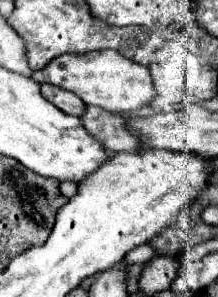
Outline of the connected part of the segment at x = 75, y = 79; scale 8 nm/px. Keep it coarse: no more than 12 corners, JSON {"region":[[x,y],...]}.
{"region":[[113,50],[57,56],[33,80],[129,114],[149,106],[149,68]]}

